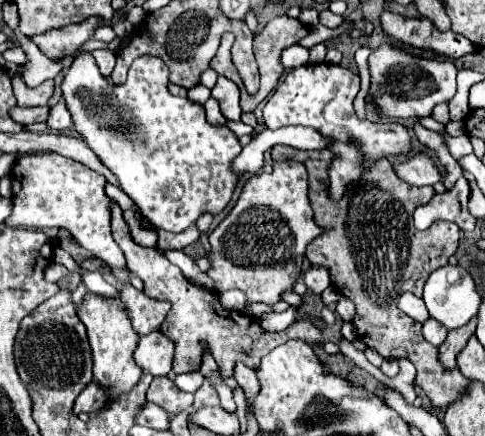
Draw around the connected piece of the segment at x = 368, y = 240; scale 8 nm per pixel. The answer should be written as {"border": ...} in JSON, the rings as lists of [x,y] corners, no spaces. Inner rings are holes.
{"border":[[[277,145],[271,149],[271,159],[273,161],[283,161],[283,159],[291,159],[291,161],[299,161],[307,167],[309,171],[309,199],[311,199],[311,207],[315,211],[315,221],[319,227],[325,229],[323,235],[319,235],[315,241],[311,241],[307,245],[307,259],[311,261],[311,265],[325,265],[329,267],[329,275],[331,275],[331,283],[335,285],[335,289],[351,299],[357,305],[357,315],[353,319],[359,339],[367,343],[367,347],[375,349],[383,359],[407,359],[415,365],[417,375],[415,375],[415,385],[421,387],[425,391],[425,395],[431,399],[433,407],[449,407],[449,403],[455,403],[461,395],[465,395],[469,391],[469,379],[461,375],[459,369],[445,369],[439,361],[439,349],[429,345],[423,335],[421,335],[421,323],[413,321],[409,315],[405,315],[399,307],[397,301],[405,291],[411,291],[413,295],[421,297],[423,295],[423,285],[429,277],[431,271],[435,271],[437,267],[447,265],[449,257],[457,251],[459,245],[459,227],[455,223],[435,223],[429,229],[425,229],[423,233],[415,229],[413,225],[413,211],[417,205],[427,203],[435,193],[431,187],[413,187],[407,185],[405,181],[401,181],[391,163],[387,159],[377,159],[373,161],[373,165],[367,169],[365,177],[361,177],[361,181],[357,185],[349,187],[349,193],[345,193],[345,197],[341,201],[333,201],[329,197],[329,193],[319,193],[325,183],[329,181],[327,177],[327,169],[329,169],[329,161],[333,161],[333,155],[329,151],[297,151],[293,147],[285,147],[285,145]],[[359,191],[359,219],[353,219],[349,215],[351,211],[351,199],[353,195]]]}

